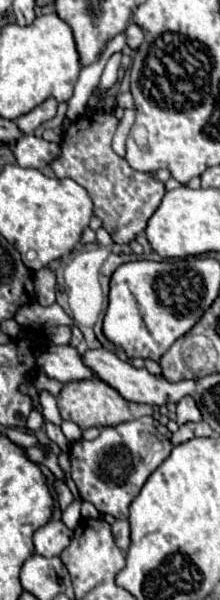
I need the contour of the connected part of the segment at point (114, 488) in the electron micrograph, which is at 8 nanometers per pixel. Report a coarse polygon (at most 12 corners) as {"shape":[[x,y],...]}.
{"shape":[[154,419],[70,447],[72,481],[100,513],[128,507],[172,443]]}

